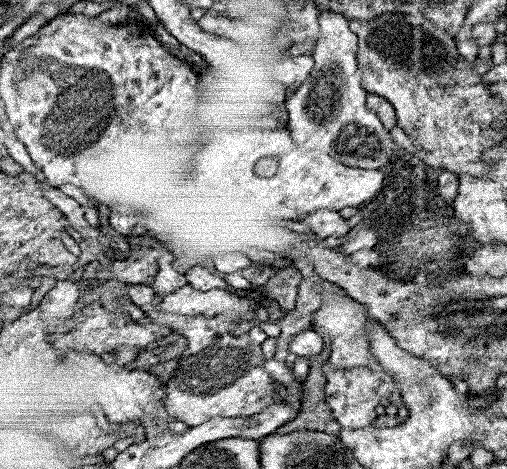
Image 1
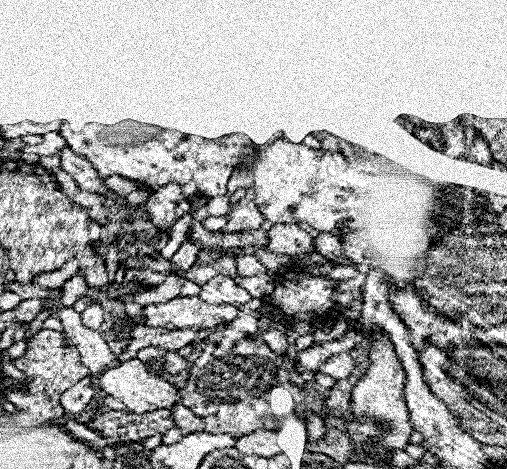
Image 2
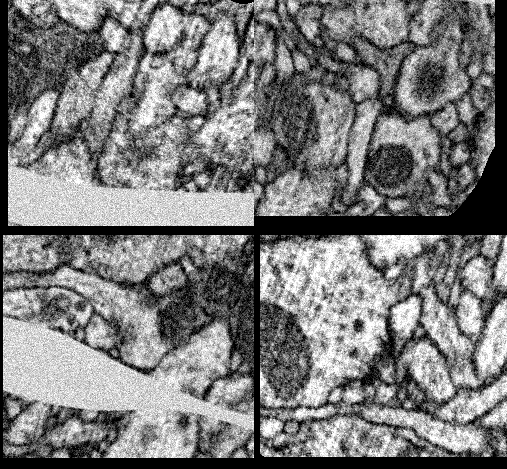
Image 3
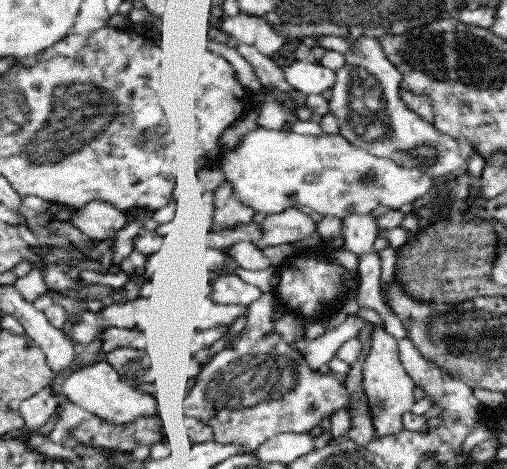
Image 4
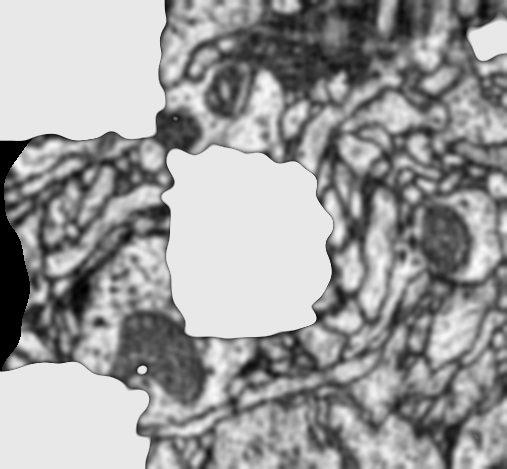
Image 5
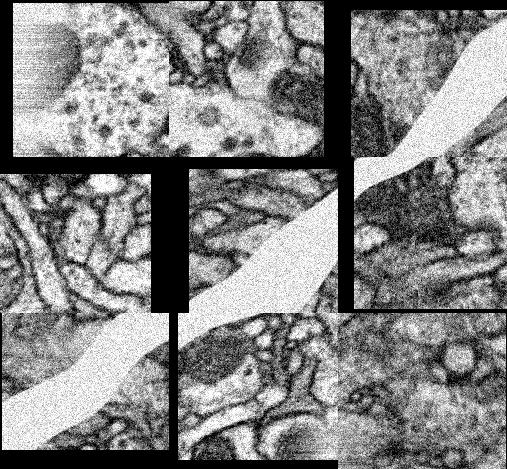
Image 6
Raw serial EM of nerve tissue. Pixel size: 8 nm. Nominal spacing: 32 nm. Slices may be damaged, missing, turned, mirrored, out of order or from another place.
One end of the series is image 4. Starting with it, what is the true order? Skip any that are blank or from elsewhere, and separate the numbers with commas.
4, 2, 1, 5, 6, 3

